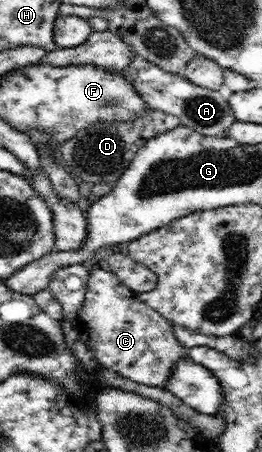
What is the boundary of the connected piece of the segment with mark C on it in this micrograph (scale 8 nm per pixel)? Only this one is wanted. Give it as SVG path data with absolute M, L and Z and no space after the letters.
M104 265L90 271L82 308L72 322L101 367L142 385L166 389L175 362L188 357L188 349L176 340L171 322L142 302Z

